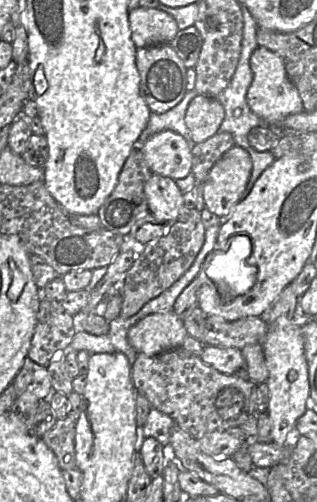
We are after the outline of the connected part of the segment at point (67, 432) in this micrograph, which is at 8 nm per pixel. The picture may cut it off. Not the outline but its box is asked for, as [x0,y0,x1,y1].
[42,417,77,470]

